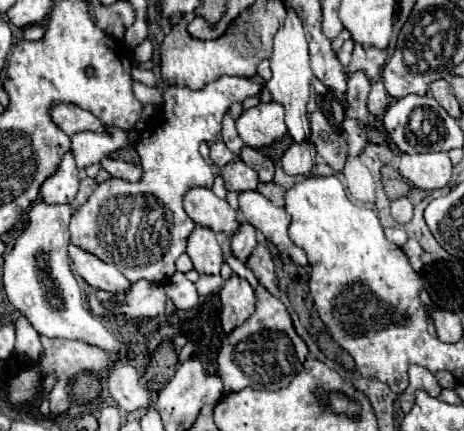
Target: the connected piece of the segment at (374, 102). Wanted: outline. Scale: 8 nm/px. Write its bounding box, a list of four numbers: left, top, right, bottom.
[367,82,391,116]

